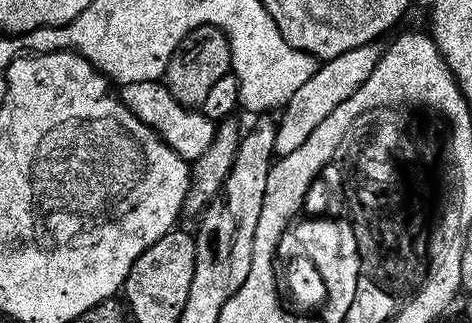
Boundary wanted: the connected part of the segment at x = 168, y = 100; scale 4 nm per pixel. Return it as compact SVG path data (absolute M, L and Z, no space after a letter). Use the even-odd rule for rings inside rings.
M138 82L123 85L122 99L125 106L143 124L157 132L160 139L165 140L174 150L174 154L178 154L183 160L189 162L201 160L210 150L216 137L217 121L205 118L203 111L182 107L163 83Z

